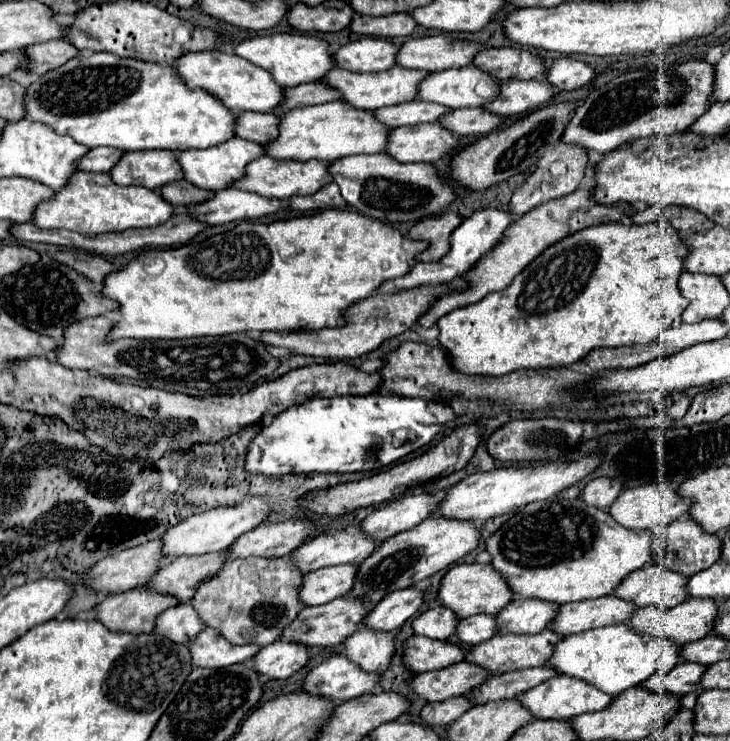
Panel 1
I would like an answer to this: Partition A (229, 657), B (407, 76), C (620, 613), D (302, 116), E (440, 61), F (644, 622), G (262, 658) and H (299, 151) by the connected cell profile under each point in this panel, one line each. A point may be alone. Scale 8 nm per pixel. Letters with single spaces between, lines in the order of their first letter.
A
B
C
D H
E
F
G

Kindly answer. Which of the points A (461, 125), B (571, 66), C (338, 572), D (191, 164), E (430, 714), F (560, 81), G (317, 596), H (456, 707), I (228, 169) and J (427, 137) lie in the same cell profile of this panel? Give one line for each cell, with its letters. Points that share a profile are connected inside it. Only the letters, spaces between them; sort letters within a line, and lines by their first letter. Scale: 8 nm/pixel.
A
B F
C G
D I
E H
J

